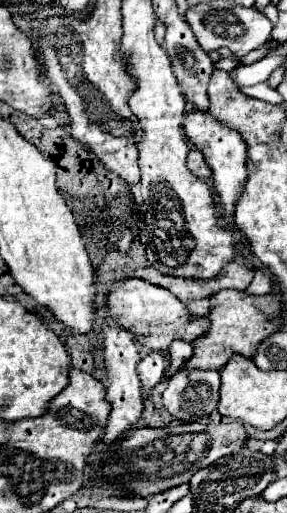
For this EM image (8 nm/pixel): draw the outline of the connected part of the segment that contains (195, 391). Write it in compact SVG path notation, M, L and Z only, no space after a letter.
M179 369L163 391L165 409L179 421L197 421L209 415L219 403L219 379L217 369Z

